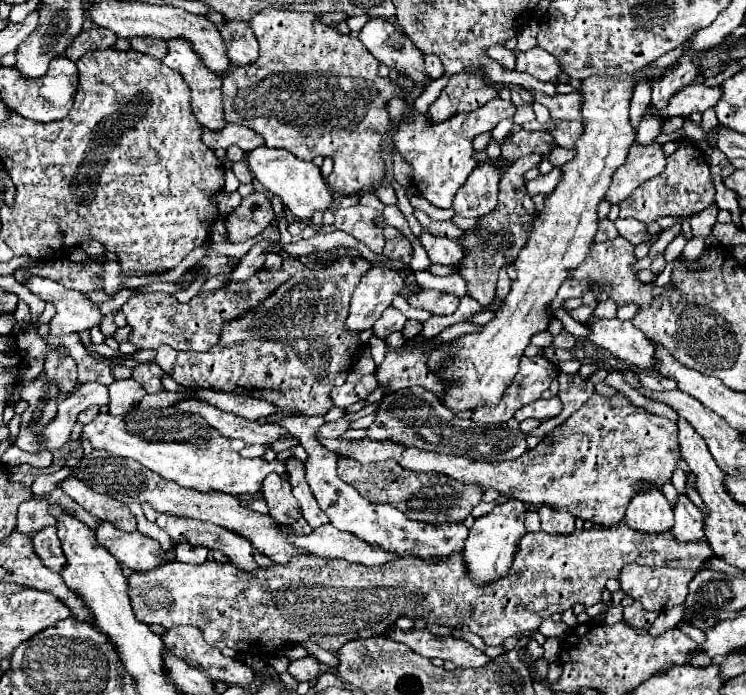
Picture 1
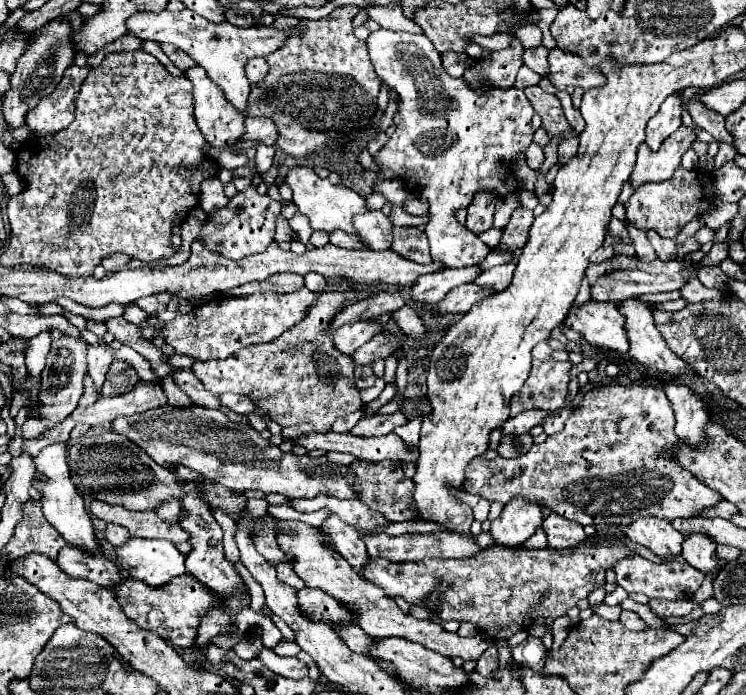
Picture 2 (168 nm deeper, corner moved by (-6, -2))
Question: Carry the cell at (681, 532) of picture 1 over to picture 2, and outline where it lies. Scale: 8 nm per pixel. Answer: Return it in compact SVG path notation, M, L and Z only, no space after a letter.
M691 535L683 541L683 553L681 557L701 571L707 577L717 577L719 575L719 559L715 555L715 541L711 541L705 535Z

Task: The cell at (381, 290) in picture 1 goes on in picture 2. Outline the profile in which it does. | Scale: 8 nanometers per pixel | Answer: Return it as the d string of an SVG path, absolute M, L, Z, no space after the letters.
M357 321L351 325L343 325L331 335L331 341L341 353L351 355L355 349L359 349L363 343L367 343L377 333L379 327L381 325L369 323L369 321Z

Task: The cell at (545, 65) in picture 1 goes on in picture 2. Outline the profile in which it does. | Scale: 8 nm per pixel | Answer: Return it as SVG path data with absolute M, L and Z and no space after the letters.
M553 49L549 53L549 65L551 65L549 81L557 89L565 89L565 87L591 89L591 87L603 87L607 81L599 71L599 67L591 67L563 49Z

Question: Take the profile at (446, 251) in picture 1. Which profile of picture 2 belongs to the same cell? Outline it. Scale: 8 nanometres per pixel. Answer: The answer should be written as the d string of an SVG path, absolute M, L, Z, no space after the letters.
M379 29L367 39L369 55L375 65L377 75L383 83L387 83L399 95L399 109L393 117L397 129L391 135L389 143L373 157L379 171L363 169L363 181L367 185L375 185L377 179L403 179L413 195L425 197L429 201L429 223L425 225L425 233L431 243L431 257L441 261L445 267L469 267L481 263L491 251L475 233L457 223L455 213L463 207L469 207L475 193L491 191L499 197L515 193L519 183L515 179L515 159L523 153L533 141L531 117L533 107L527 101L521 89L487 89L487 93L479 93L475 85L463 81L463 77L453 79L445 73L441 65L441 55L433 47L433 43L425 35L411 33L395 33L387 29Z

